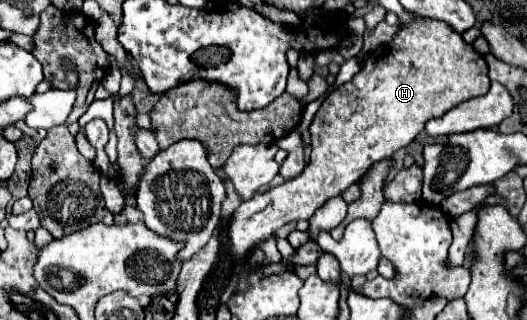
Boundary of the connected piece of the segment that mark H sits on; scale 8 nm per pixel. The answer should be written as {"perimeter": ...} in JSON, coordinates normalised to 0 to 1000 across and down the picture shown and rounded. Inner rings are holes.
{"perimeter":[[[795,56],[780,69],[776,81],[761,81],[738,138],[719,144],[712,163],[704,163],[693,181],[681,231],[674,231],[670,250],[632,275],[613,313],[605,350],[598,356],[590,381],[590,431],[594,431],[590,463],[598,469],[590,469],[590,500],[583,525],[575,531],[575,544],[567,544],[560,563],[537,569],[526,588],[514,588],[503,606],[480,613],[472,631],[461,631],[446,656],[438,706],[435,706],[435,763],[438,763],[438,794],[450,806],[450,838],[444,838],[438,881],[419,922],[419,947],[427,950],[446,913],[454,850],[457,850],[457,813],[484,763],[507,750],[518,725],[526,725],[545,694],[586,688],[598,669],[598,656],[613,644],[617,625],[643,613],[666,575],[681,569],[685,550],[708,513],[746,488],[757,463],[769,463],[806,400],[810,375],[837,369],[871,319],[917,300],[928,263],[932,250],[924,231],[920,175],[901,163],[898,138],[886,138],[875,119],[875,106],[863,100],[841,63]]]}

